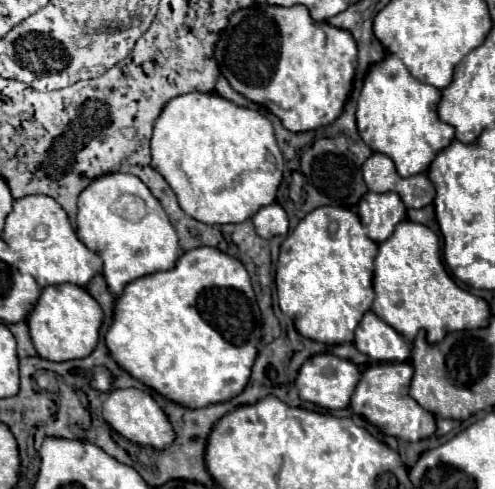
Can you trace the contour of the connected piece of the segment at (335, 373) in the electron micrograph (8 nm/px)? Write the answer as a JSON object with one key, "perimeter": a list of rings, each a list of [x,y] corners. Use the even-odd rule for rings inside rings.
{"perimeter":[[[316,354],[302,364],[296,378],[296,388],[302,400],[328,410],[336,410],[336,408],[346,408],[350,404],[350,396],[358,380],[360,380],[360,370],[350,360],[338,358],[334,354]]]}

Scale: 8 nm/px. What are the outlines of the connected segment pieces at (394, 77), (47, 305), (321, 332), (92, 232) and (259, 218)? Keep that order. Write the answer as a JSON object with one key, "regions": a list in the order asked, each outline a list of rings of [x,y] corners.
{"regions":[[[[388,54],[382,62],[370,66],[358,98],[356,124],[362,140],[380,154],[386,154],[396,164],[400,176],[426,172],[432,158],[454,140],[454,130],[440,122],[436,104],[440,90],[412,78],[396,54]]],[[[66,282],[42,288],[40,298],[34,302],[26,322],[38,356],[52,362],[64,362],[64,360],[84,358],[96,348],[100,336],[98,330],[102,324],[102,308],[88,294],[88,290]]],[[[320,206],[312,210],[312,214],[304,216],[280,246],[280,258],[276,264],[276,292],[280,310],[290,316],[296,324],[296,330],[310,340],[324,344],[352,342],[352,334],[360,318],[370,310],[374,300],[372,272],[376,252],[378,244],[368,238],[368,230],[364,230],[358,214],[351,208]]],[[[112,172],[92,180],[92,184],[78,196],[76,224],[78,238],[102,256],[104,278],[114,296],[120,296],[124,286],[140,276],[174,268],[182,254],[168,214],[148,186],[134,174]]],[[[268,204],[260,208],[254,216],[252,222],[256,226],[258,236],[262,238],[272,238],[276,234],[286,234],[288,232],[288,216],[284,210],[280,210],[280,204]]]]}

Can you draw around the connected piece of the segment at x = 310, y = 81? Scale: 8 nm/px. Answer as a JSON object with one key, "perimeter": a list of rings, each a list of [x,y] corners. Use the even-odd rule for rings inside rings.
{"perimeter":[[[254,4],[234,12],[228,26],[220,34],[214,56],[220,72],[230,82],[230,86],[244,98],[266,106],[274,116],[282,120],[284,128],[290,132],[314,130],[334,122],[344,108],[356,70],[356,42],[352,34],[348,30],[330,26],[328,22],[312,20],[308,8],[302,4],[290,8]]]}

